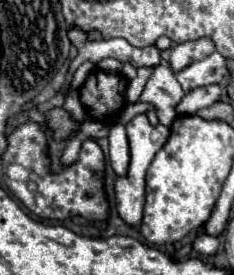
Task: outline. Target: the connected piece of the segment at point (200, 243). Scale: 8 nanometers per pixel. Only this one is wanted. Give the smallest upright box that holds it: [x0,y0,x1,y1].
[194,235,218,257]

